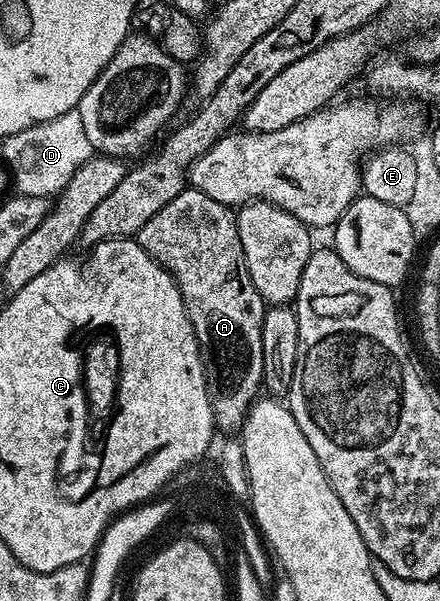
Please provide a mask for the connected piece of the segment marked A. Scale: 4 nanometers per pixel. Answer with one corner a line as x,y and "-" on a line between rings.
187,186
180,194
176,194
176,198
172,198
172,202
168,202
168,206
164,206
164,210
160,210
160,214
144,222
136,239
140,247
178,283
186,313
190,316
198,339
215,425
219,429
241,429
242,423
246,421
246,415
250,413
250,407
259,399
264,388
261,324
268,308
256,286
252,286
252,278
246,269
244,246
240,242
235,209
229,204
216,202
216,198
208,198
208,194
200,190

